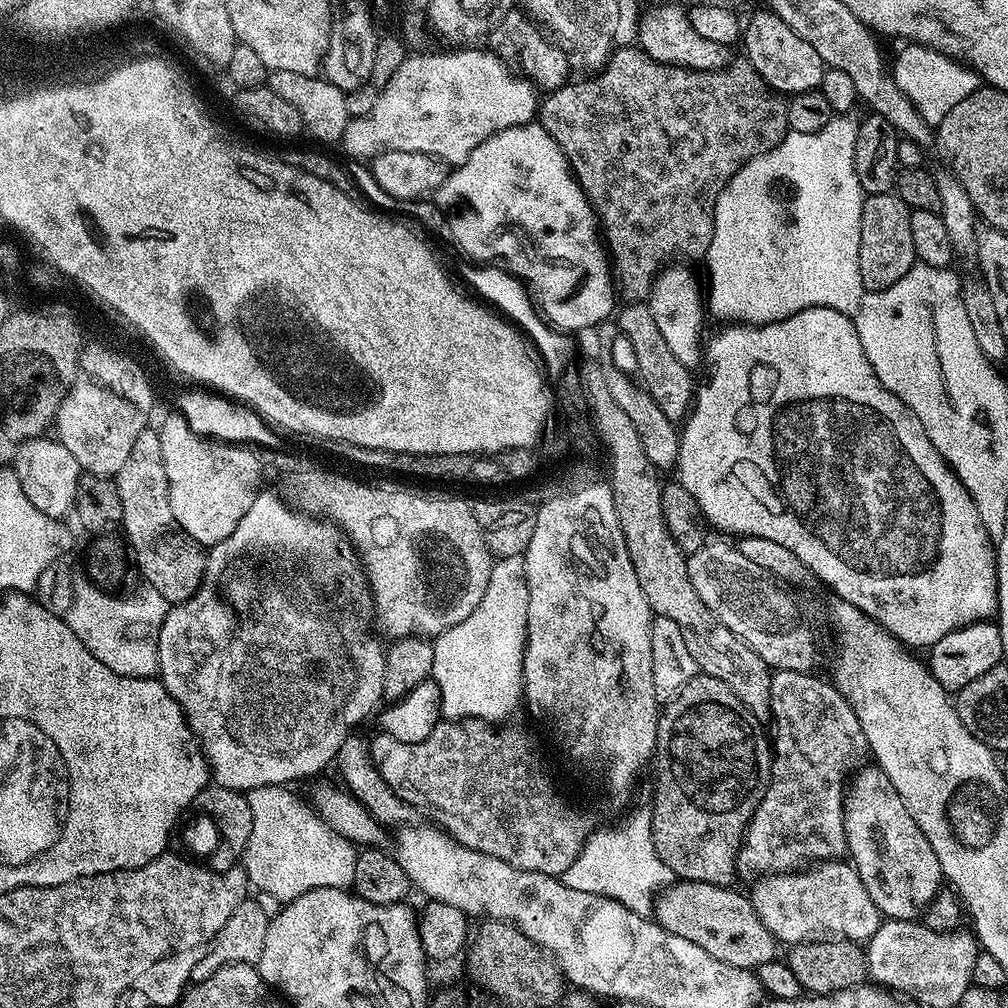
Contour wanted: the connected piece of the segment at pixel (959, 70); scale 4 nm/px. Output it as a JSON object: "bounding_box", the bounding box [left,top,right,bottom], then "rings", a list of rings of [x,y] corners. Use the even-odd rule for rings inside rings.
{"bounding_box":[891,44,982,126],"rings":[[[908,44],[899,54],[894,66],[892,65],[891,77],[904,95],[905,100],[914,106],[916,113],[928,123],[935,126],[958,106],[958,102],[966,99],[971,92],[981,87],[982,81],[971,68],[952,60],[933,48]]]}

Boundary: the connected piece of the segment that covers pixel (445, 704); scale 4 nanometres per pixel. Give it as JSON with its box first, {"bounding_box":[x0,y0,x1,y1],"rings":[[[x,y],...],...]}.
{"bounding_box":[430,556,528,722],"rings":[[[511,556],[499,558],[490,570],[490,582],[482,602],[474,606],[470,618],[462,618],[458,626],[435,637],[432,649],[434,662],[430,673],[440,691],[440,711],[448,722],[459,722],[466,719],[497,722],[519,701],[522,696],[524,678],[524,643],[528,633],[528,591],[524,573],[524,557]]]}

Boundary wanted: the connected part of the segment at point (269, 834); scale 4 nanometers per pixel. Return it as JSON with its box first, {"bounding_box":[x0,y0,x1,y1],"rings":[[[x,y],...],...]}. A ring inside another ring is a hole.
{"bounding_box":[242,784,357,902],"rings":[[[267,784],[247,793],[254,826],[250,830],[250,842],[242,853],[242,867],[249,885],[279,902],[293,900],[310,890],[351,889],[357,849],[332,831],[311,807],[303,808],[290,789]]]}

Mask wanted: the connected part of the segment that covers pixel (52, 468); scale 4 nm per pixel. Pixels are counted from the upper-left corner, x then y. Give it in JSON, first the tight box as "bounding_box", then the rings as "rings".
{"bounding_box":[12,436,82,520],"rings":[[[46,436],[36,437],[20,445],[12,459],[12,471],[25,491],[26,498],[48,517],[59,520],[67,513],[69,515],[75,507],[82,469],[66,446],[62,446],[57,439],[48,439]]]}

